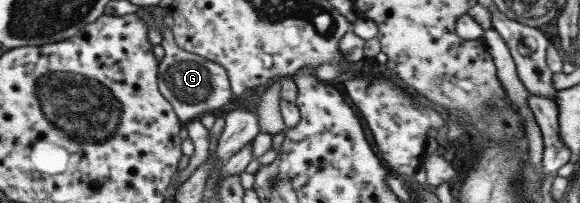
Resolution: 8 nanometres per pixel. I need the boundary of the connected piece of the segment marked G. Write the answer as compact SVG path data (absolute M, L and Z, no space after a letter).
M156 21L156 26L162 30L161 46L165 50L165 57L158 64L158 89L167 99L177 117L184 124L201 118L207 113L218 114L219 108L227 104L233 96L227 72L221 64L193 55L177 46L172 30L163 21Z

